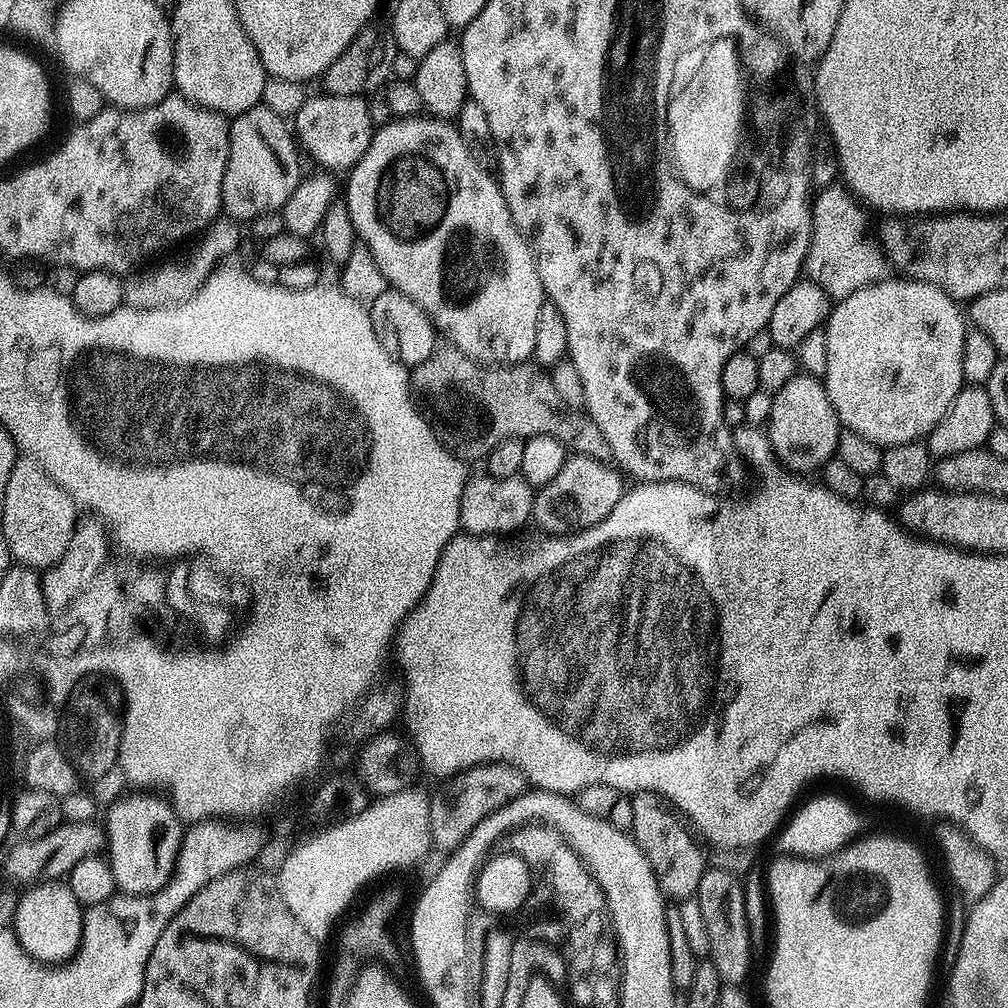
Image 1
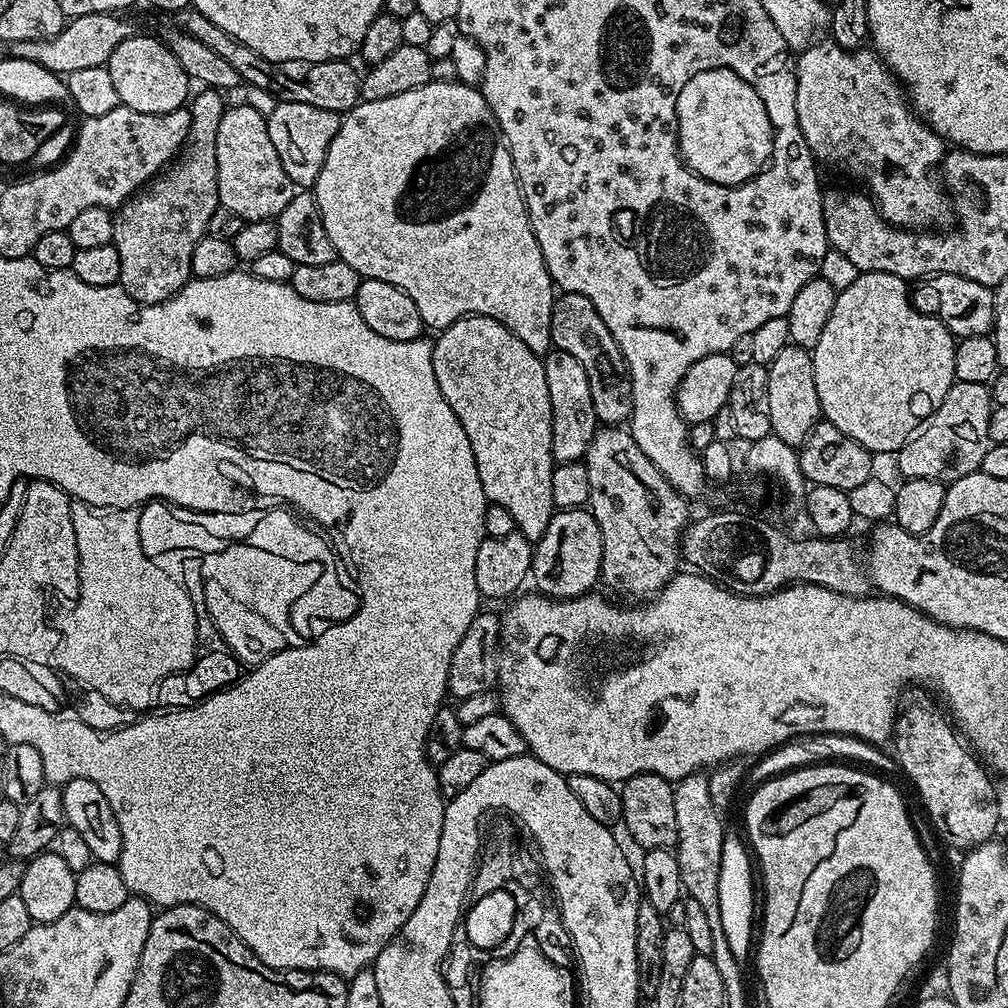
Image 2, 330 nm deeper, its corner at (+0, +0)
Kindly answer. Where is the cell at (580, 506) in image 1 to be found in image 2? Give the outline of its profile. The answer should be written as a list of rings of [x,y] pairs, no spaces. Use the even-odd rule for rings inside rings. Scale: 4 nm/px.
[[[587,507],[562,508],[552,513],[546,532],[534,544],[532,553],[531,583],[536,583],[535,591],[557,600],[570,600],[574,596],[591,593],[595,584],[600,580],[602,566],[602,530],[598,530],[598,522],[592,517]]]

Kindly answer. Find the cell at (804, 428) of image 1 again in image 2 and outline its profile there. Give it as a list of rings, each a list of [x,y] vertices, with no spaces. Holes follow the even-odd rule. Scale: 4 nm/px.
[[[790,342],[778,353],[778,358],[774,358],[771,364],[767,365],[767,369],[772,435],[782,438],[782,442],[799,446],[812,433],[812,427],[822,420],[818,386],[814,386],[812,353],[809,349],[799,348]]]

